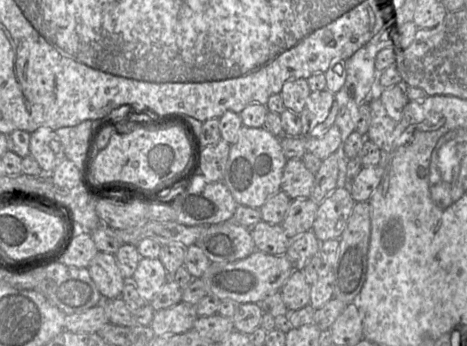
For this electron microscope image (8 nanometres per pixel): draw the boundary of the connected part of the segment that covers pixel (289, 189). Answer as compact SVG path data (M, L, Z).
M301 159L287 160L281 181L281 191L291 200L310 198L315 174L309 171Z

